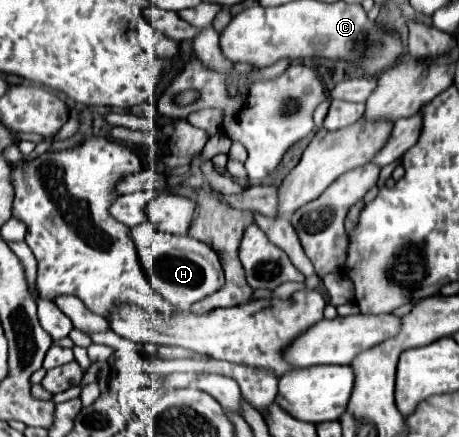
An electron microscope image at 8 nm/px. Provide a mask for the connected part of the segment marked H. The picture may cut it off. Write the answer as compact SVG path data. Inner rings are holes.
M149 222L139 224L137 228L131 228L131 238L137 246L137 254L139 254L143 270L147 272L147 280L151 288L177 308L189 308L197 300L217 292L221 284L225 282L219 258L215 256L213 250L205 248L203 242L185 238L185 236L171 236L167 232L155 230ZM189 246L193 248L193 252L183 250Z

